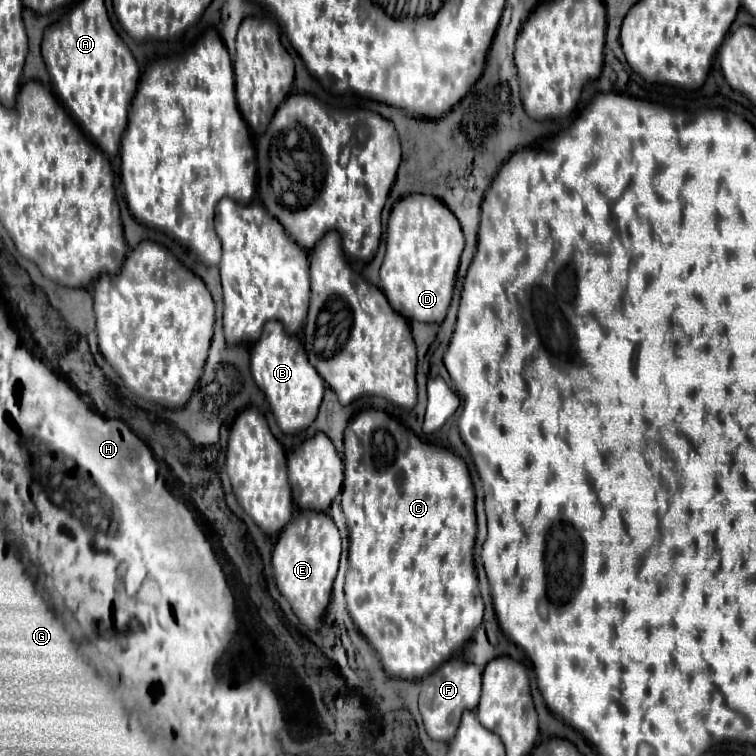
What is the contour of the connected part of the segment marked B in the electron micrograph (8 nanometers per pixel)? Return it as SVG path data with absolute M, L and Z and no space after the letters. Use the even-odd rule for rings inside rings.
M276 319L264 325L260 339L252 345L250 371L256 385L264 391L278 427L284 433L302 431L316 419L326 387L324 379L320 379L320 375L316 375L316 369L308 363L300 339L296 335L288 335L284 331L284 325L276 323Z

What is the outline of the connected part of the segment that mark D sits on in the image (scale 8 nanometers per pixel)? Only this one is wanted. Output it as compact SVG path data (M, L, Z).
M408 195L400 199L386 227L386 255L380 267L380 287L394 311L424 323L442 323L452 301L454 279L464 249L458 219L436 197Z

